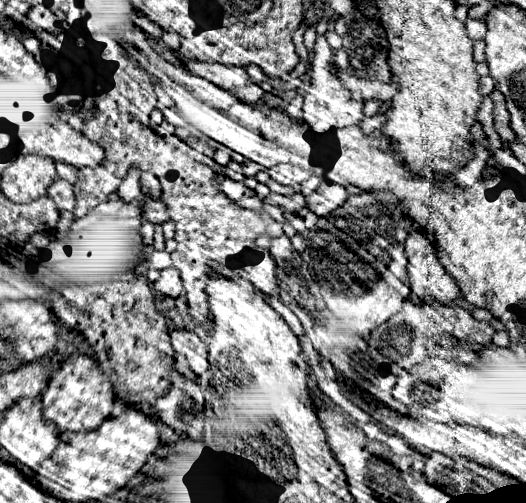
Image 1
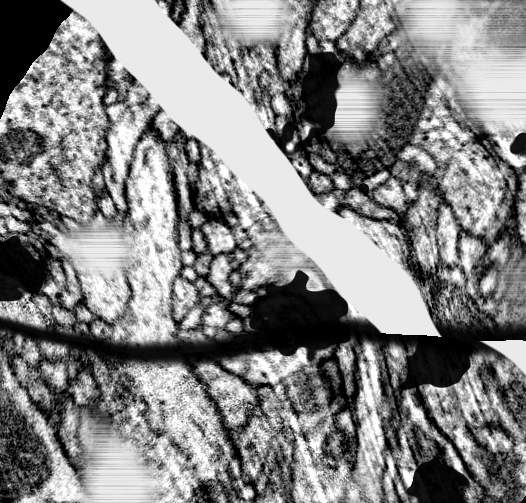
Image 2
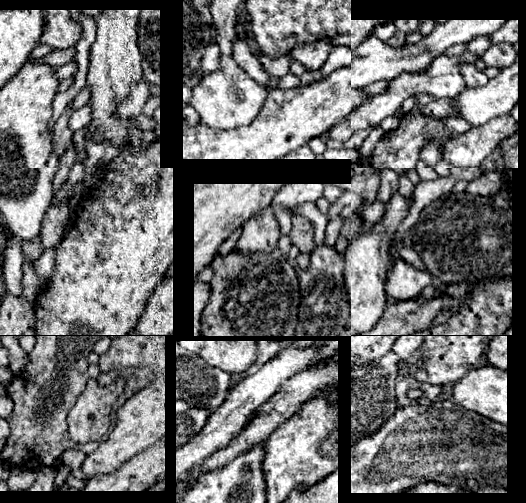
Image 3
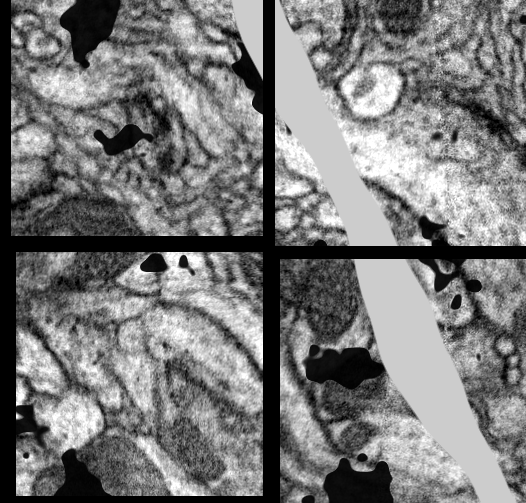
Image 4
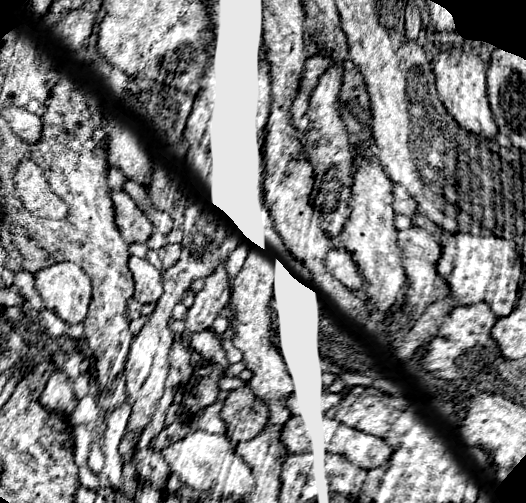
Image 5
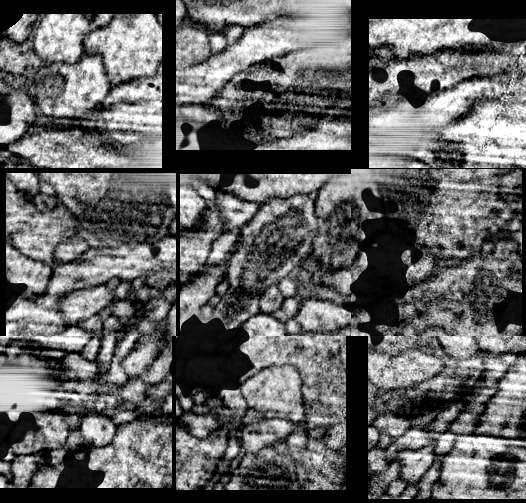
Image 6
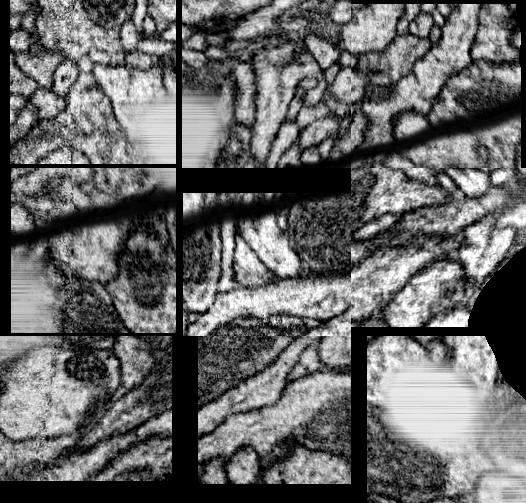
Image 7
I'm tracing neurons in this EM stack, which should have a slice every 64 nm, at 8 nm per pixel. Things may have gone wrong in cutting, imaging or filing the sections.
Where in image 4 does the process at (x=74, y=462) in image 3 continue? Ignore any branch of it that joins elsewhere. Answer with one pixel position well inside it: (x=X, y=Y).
(x=525, y=449)

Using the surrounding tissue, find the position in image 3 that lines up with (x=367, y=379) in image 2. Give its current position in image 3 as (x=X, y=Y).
(x=240, y=405)

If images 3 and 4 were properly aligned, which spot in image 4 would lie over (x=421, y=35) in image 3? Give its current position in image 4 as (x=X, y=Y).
(x=124, y=12)

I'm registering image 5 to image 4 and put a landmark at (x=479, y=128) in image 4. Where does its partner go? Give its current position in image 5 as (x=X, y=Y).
(x=8, y=191)

